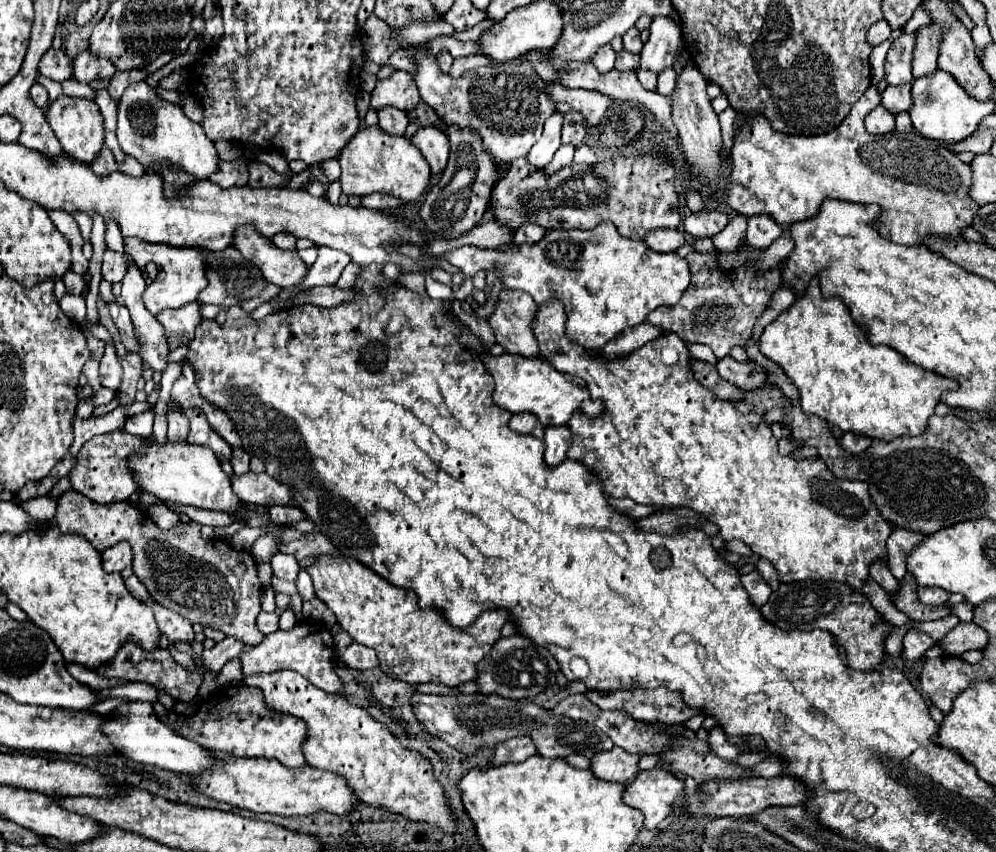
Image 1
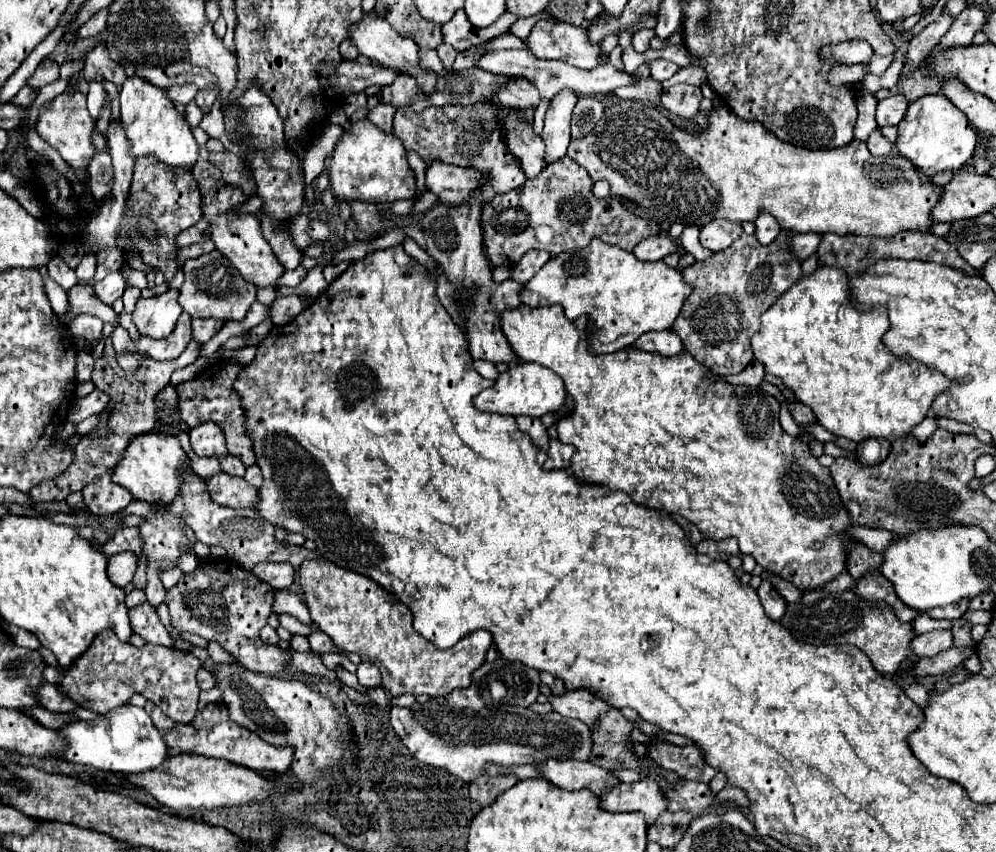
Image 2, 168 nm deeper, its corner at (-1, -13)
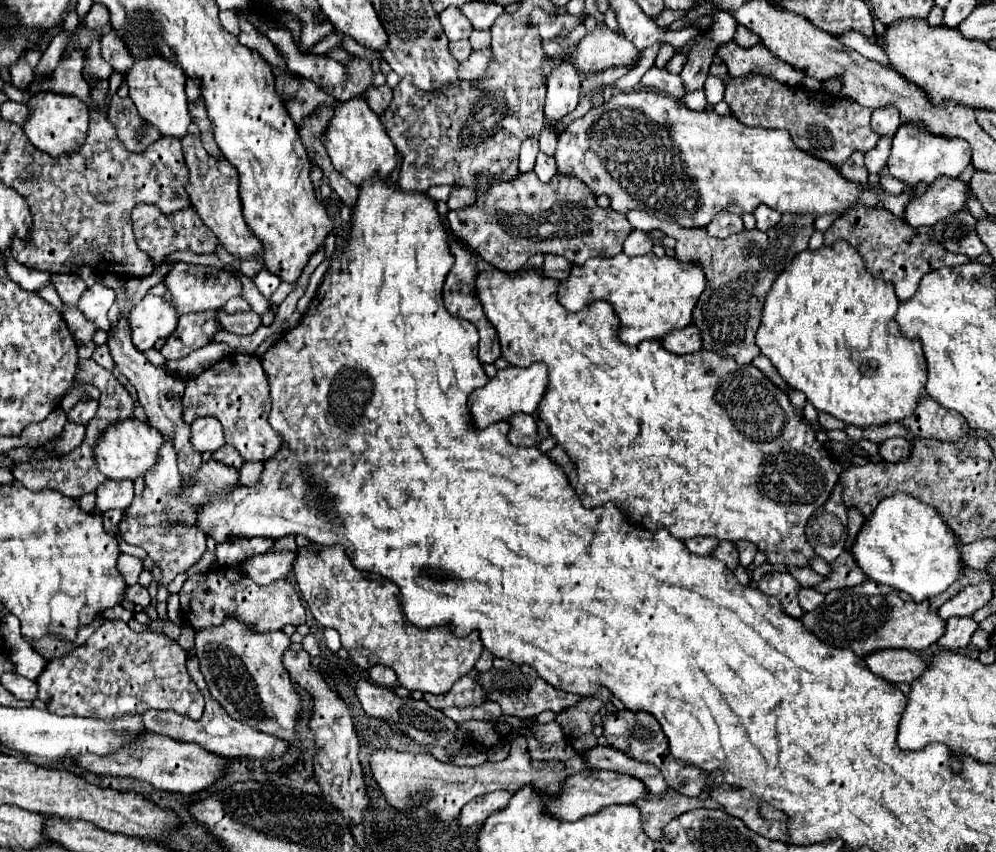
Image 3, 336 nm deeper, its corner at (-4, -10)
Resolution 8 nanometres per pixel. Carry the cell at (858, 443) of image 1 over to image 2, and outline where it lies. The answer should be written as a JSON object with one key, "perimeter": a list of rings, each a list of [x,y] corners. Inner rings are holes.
{"perimeter":[[[867,439],[864,441],[863,447],[861,447],[861,443],[857,445],[855,455],[857,455],[857,459],[863,461],[864,464],[874,465],[880,462],[880,459],[885,459],[885,457],[887,457],[887,451],[889,451],[889,443],[887,443],[887,441]]]}

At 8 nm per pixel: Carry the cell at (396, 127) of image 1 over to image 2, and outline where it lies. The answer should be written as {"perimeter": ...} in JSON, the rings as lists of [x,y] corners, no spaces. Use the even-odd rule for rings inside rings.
{"perimeter":[[[379,103],[379,105],[367,115],[367,119],[369,119],[371,123],[375,123],[377,127],[381,127],[381,131],[393,133],[393,115],[395,115],[395,109],[393,109],[393,107],[387,107],[385,103]]]}

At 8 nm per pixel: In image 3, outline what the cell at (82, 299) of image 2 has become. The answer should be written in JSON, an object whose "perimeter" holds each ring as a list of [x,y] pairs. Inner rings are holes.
{"perimeter":[[[54,274],[52,284],[66,304],[76,304],[78,296],[82,296],[82,292],[86,290],[86,284],[76,274]]]}

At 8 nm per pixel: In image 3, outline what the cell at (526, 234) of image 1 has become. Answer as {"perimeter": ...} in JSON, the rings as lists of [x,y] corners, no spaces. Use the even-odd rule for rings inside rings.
{"perimeter":[[[552,254],[546,256],[544,266],[542,266],[544,274],[548,278],[556,278],[556,280],[568,280],[570,268],[572,268],[572,264],[564,256],[552,256]]]}

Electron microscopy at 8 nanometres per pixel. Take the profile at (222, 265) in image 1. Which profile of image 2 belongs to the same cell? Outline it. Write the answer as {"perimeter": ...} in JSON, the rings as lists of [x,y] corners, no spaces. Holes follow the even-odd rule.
{"perimeter":[[[217,249],[211,253],[205,253],[197,259],[187,259],[183,265],[183,273],[185,273],[185,283],[179,289],[181,291],[179,305],[191,317],[203,317],[203,319],[213,317],[213,319],[221,319],[221,321],[231,321],[231,319],[243,321],[247,309],[257,299],[255,285],[247,283],[239,275],[239,271]]]}

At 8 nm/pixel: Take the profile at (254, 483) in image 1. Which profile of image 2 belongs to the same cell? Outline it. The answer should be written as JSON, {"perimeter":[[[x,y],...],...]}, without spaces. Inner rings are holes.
{"perimeter":[[[219,473],[207,483],[209,495],[223,507],[255,507],[259,503],[259,491],[249,485],[245,479],[229,477],[227,473]]]}

